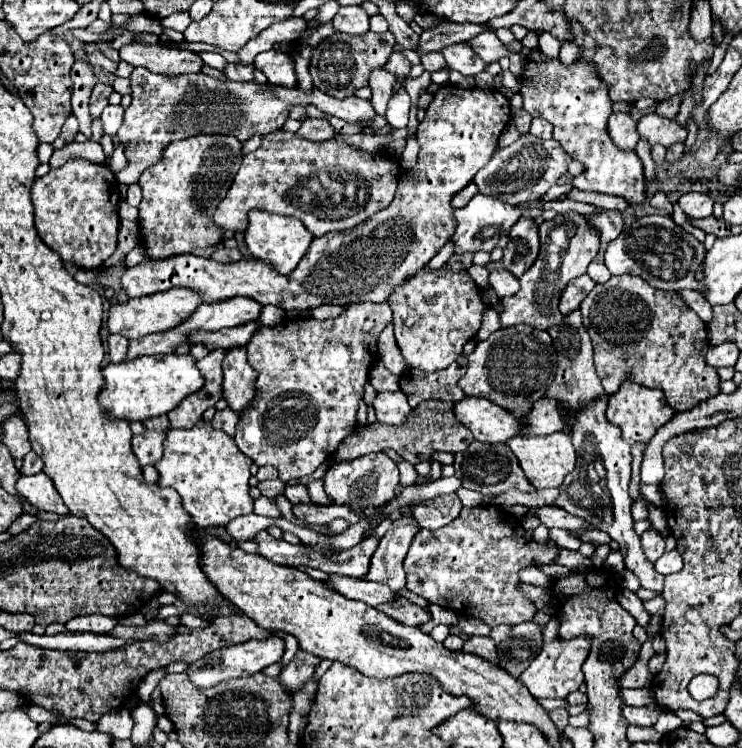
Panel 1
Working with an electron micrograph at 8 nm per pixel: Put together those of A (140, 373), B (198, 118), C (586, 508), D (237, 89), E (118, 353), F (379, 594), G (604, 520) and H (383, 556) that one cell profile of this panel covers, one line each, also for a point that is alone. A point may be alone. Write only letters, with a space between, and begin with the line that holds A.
A
B D
C G
E
F
H

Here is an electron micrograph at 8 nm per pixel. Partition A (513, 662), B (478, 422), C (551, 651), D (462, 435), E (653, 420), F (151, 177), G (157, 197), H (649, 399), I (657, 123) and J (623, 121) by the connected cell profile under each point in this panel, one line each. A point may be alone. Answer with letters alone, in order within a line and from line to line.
A
B
C
D
E H
F G
I
J

